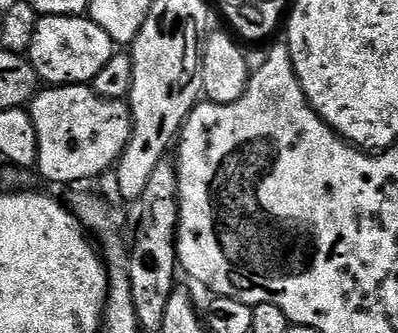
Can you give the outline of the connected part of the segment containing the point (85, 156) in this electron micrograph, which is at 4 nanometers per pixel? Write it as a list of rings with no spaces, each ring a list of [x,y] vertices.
[[[86,84],[44,87],[36,91],[29,111],[39,143],[37,172],[55,184],[91,180],[106,168],[114,169],[131,137],[130,107],[124,101],[99,96]]]

